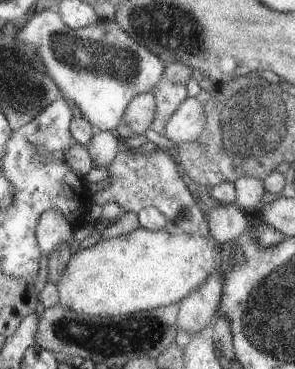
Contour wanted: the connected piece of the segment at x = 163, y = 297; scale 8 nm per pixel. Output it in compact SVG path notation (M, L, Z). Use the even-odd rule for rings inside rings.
M140 227L130 233L98 240L94 245L86 249L78 249L70 255L62 275L56 281L56 299L58 305L80 313L80 315L121 316L126 313L133 314L142 310L154 309L158 306L166 306L180 301L186 297L192 289L200 287L202 281L219 267L223 275L230 269L230 256L222 255L220 244L214 239L196 235L196 233L168 234L165 229L150 231Z

